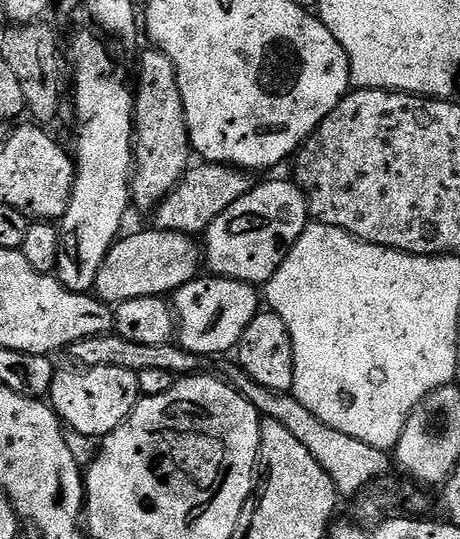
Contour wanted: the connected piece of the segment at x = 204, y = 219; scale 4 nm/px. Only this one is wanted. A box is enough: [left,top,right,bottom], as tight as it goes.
[155,162,253,236]

